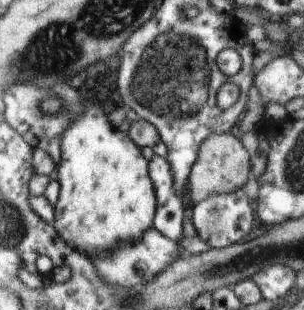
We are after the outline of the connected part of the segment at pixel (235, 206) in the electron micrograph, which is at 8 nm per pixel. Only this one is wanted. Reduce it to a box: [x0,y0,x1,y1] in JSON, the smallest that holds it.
[192,189,254,249]

